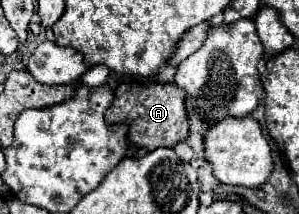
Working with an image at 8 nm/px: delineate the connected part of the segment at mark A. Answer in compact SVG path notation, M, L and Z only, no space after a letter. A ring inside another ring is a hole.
M126 79L114 91L114 101L106 109L108 123L128 123L130 143L154 151L156 147L172 147L188 137L188 117L184 105L186 93L174 83L160 83L158 79L138 83Z

